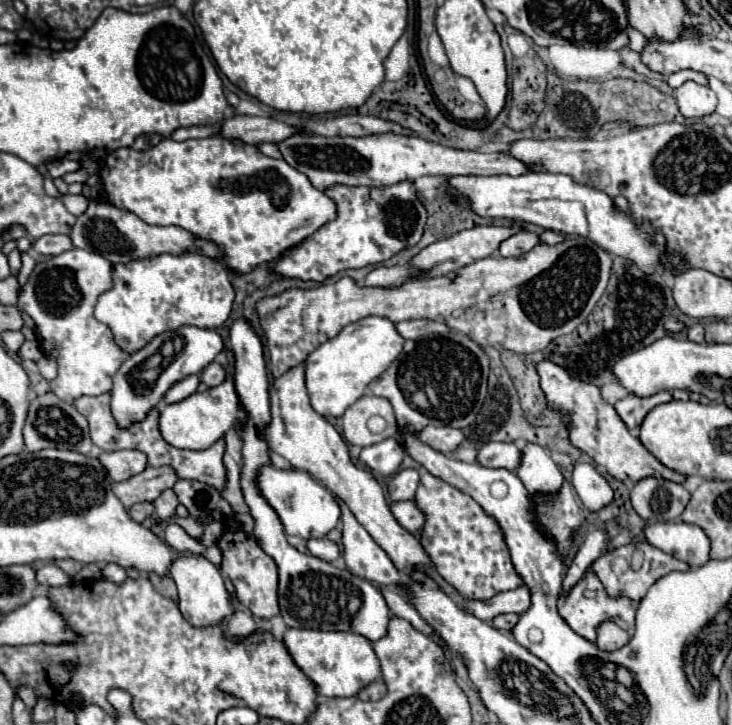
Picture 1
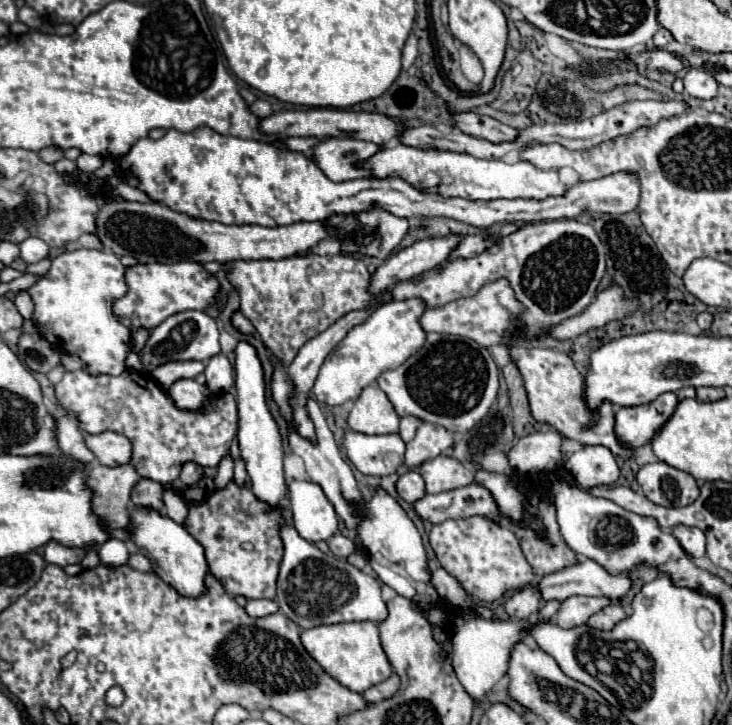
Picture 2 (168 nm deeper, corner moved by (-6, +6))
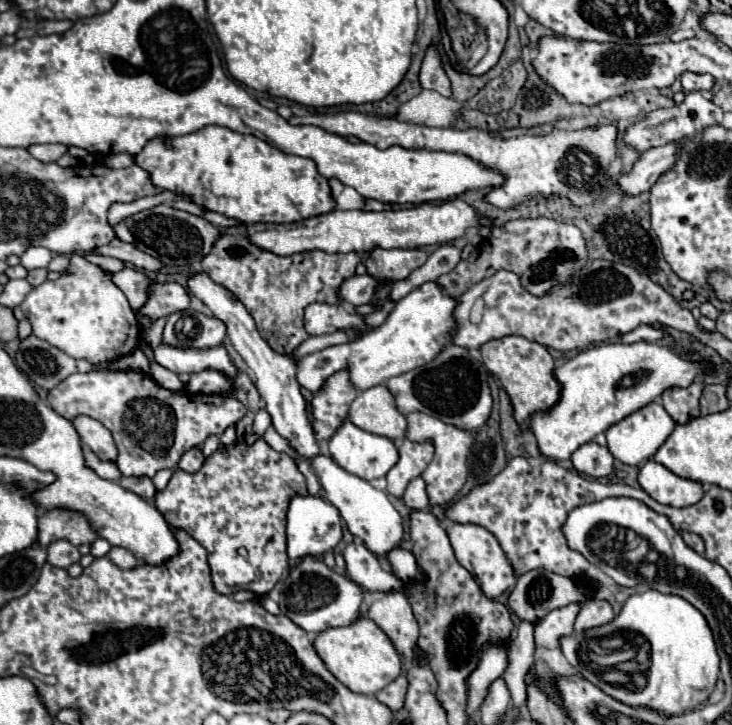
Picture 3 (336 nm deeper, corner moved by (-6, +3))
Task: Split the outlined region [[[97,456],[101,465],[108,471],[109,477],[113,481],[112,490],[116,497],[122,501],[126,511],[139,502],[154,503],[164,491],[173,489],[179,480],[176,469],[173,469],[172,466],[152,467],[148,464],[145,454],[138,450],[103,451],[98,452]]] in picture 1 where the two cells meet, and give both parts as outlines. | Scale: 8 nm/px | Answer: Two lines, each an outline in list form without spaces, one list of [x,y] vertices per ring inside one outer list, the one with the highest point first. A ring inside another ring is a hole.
[[[117,450],[115,452],[98,452],[100,463],[113,483],[126,482],[132,476],[141,474],[148,468],[148,458],[138,450]]]
[[[148,465],[141,474],[132,476],[126,482],[112,483],[112,490],[127,511],[139,502],[154,503],[164,491],[173,489],[178,480],[176,469],[172,466]]]

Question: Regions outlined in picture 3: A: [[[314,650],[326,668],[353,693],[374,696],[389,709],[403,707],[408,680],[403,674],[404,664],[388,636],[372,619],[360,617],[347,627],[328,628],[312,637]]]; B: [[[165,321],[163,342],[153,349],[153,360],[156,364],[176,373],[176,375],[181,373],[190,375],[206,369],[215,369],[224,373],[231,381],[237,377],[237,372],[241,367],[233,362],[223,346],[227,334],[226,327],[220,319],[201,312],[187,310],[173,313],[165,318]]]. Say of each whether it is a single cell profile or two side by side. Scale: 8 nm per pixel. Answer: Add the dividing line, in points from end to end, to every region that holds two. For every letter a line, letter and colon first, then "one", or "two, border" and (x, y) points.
A: two, border (402, 674), (396, 676), (373, 695)
B: two, border (163, 343), (183, 349), (208, 349), (220, 343), (222, 344)

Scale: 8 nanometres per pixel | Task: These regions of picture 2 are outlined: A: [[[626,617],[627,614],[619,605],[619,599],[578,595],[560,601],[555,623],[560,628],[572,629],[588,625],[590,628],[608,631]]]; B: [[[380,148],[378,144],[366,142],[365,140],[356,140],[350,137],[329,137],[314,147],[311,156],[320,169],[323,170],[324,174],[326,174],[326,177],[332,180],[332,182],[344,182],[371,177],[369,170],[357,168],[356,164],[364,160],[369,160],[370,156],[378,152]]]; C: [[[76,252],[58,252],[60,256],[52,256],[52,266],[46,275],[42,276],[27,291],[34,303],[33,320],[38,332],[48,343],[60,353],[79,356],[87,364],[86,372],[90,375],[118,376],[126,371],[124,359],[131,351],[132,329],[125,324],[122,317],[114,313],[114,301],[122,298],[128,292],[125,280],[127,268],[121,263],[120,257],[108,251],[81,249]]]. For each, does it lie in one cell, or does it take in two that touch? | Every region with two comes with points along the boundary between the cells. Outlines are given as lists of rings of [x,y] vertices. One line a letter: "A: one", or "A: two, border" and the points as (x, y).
A: two, border (618, 604), (614, 602), (608, 603), (596, 611), (585, 622), (586, 624)
B: one
C: one

